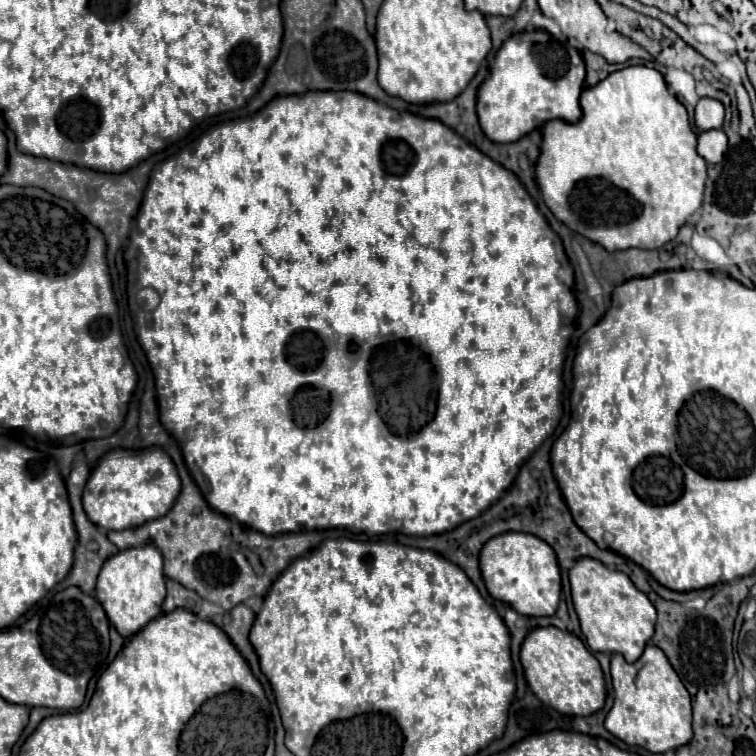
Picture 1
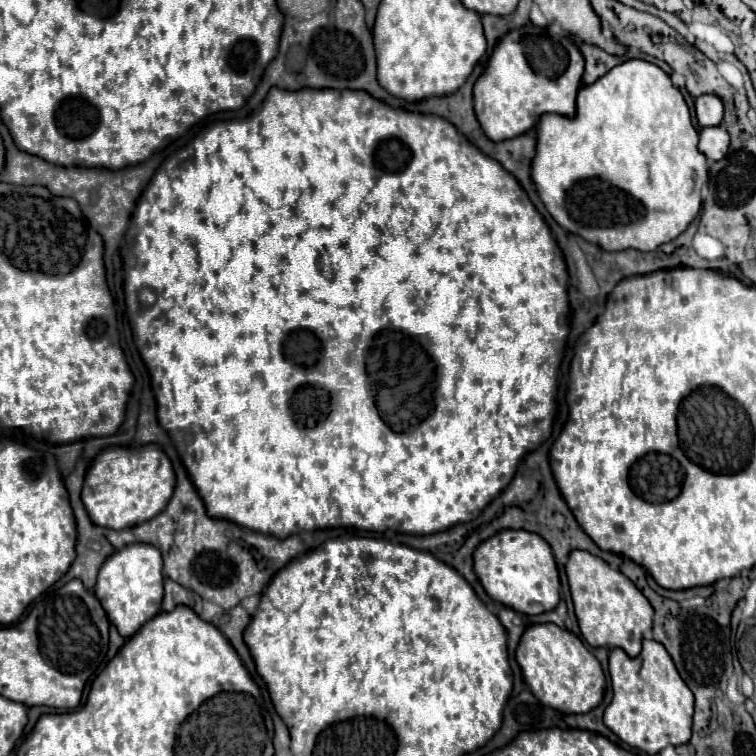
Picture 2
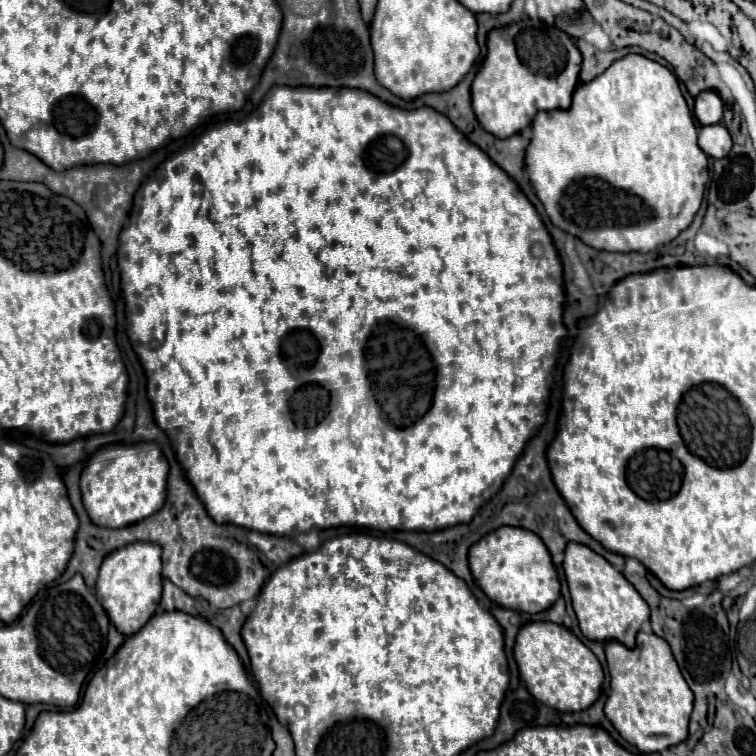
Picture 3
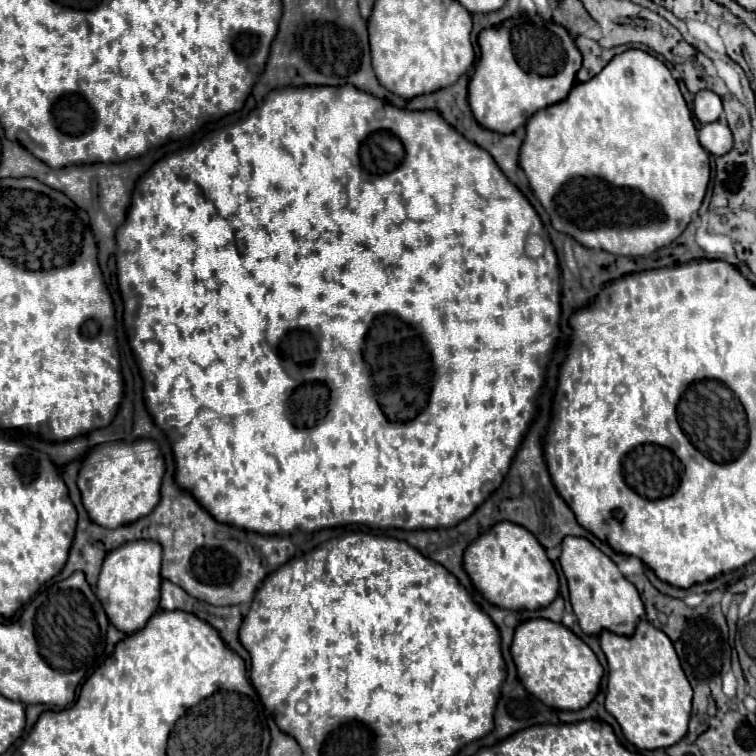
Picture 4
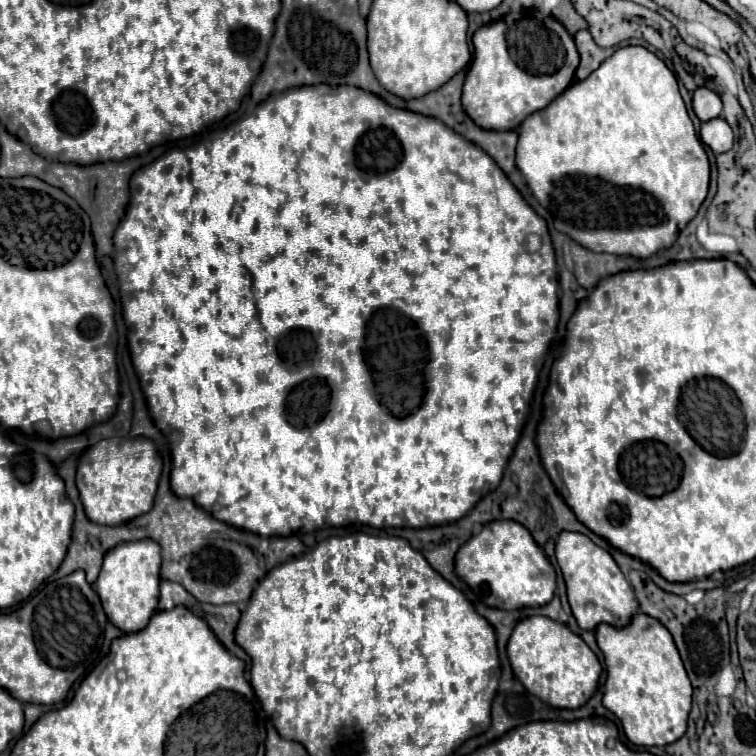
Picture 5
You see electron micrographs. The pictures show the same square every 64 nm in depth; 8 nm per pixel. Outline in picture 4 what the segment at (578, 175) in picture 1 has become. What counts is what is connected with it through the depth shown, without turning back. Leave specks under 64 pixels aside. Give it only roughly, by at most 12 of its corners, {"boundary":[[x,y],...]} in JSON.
{"boundary":[[614,56],[526,124],[558,232],[648,256],[704,200],[678,82]]}

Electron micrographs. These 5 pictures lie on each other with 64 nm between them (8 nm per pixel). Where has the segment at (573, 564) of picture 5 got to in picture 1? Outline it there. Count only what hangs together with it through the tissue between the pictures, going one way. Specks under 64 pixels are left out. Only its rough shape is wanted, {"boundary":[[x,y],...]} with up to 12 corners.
{"boundary":[[594,558],[570,570],[572,600],[594,652],[636,662],[656,608]]}

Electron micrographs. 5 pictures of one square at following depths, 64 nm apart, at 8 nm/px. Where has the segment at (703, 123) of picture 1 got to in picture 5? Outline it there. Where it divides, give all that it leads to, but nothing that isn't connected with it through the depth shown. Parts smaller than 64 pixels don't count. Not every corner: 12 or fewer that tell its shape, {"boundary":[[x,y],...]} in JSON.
{"boundary":[[710,88],[694,92],[700,122],[722,116],[722,100]]}

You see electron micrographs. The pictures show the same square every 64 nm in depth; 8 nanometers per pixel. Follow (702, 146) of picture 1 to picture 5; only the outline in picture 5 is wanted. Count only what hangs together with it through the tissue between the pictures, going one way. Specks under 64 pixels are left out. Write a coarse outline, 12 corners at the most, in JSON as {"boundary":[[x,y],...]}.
{"boundary":[[724,118],[702,124],[700,140],[714,154],[732,148],[734,134]]}

